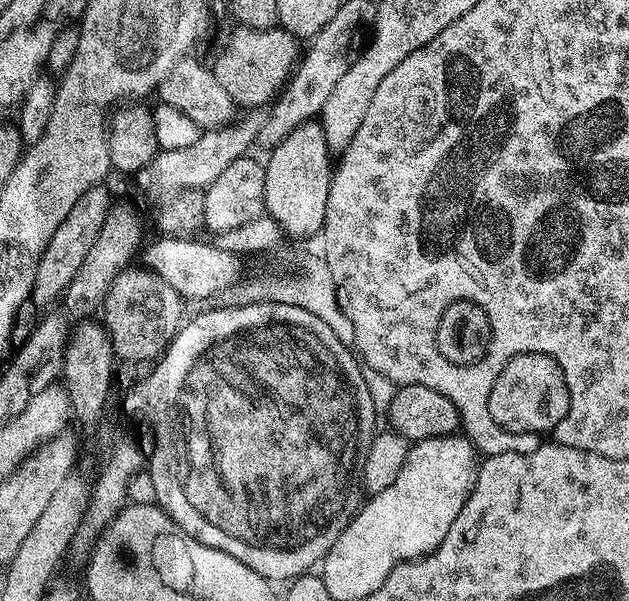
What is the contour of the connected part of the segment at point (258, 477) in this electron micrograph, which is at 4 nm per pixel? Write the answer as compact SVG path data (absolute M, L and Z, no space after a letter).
M244 302L237 308L212 308L209 312L200 312L192 321L181 327L166 351L151 365L152 373L148 380L140 380L135 385L139 392L156 392L156 404L168 404L168 408L152 408L149 416L156 416L150 425L150 432L160 432L160 436L151 445L150 473L154 480L155 503L190 538L238 558L242 566L250 566L254 574L266 578L269 582L284 580L291 582L298 576L313 571L312 568L323 561L324 555L338 542L338 534L354 519L362 503L362 488L358 483L358 452L356 456L356 431L360 420L372 412L368 401L368 384L364 381L365 369L359 363L348 364L340 353L341 345L334 330L322 322L310 310L293 304L273 304L271 302Z

